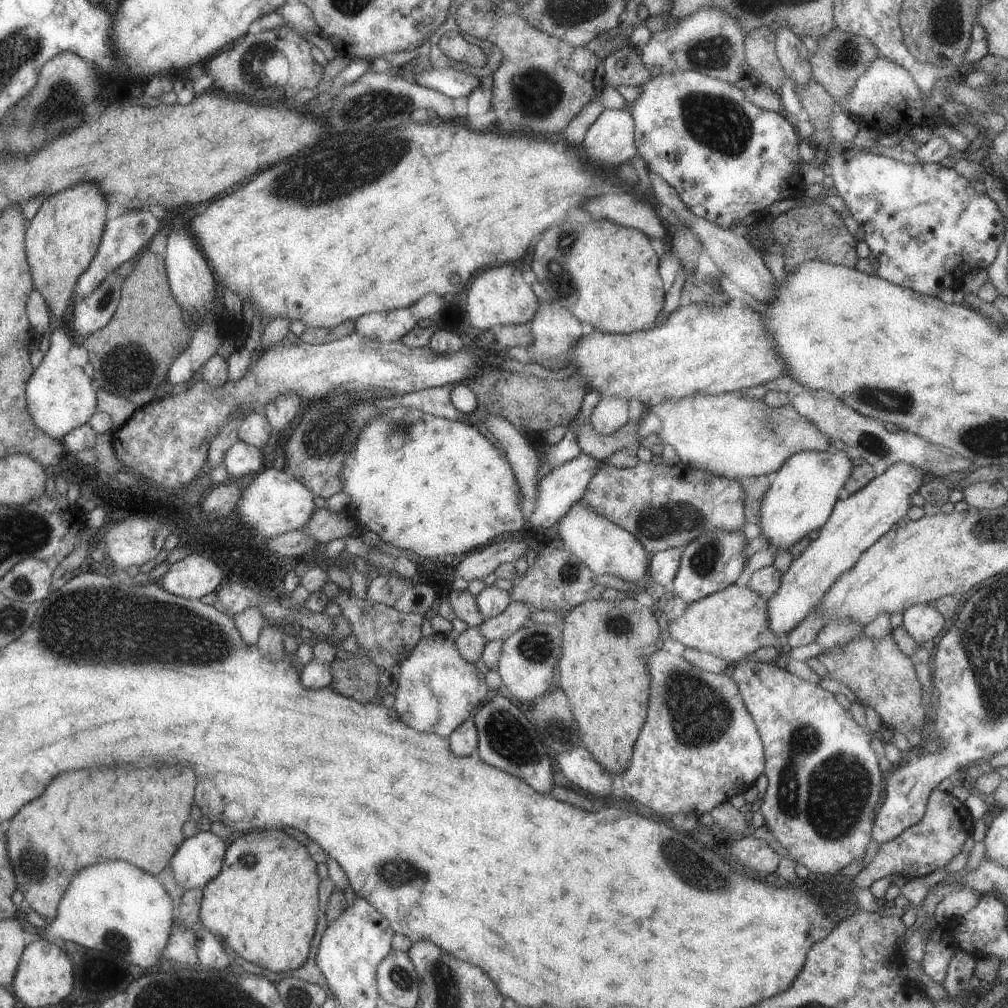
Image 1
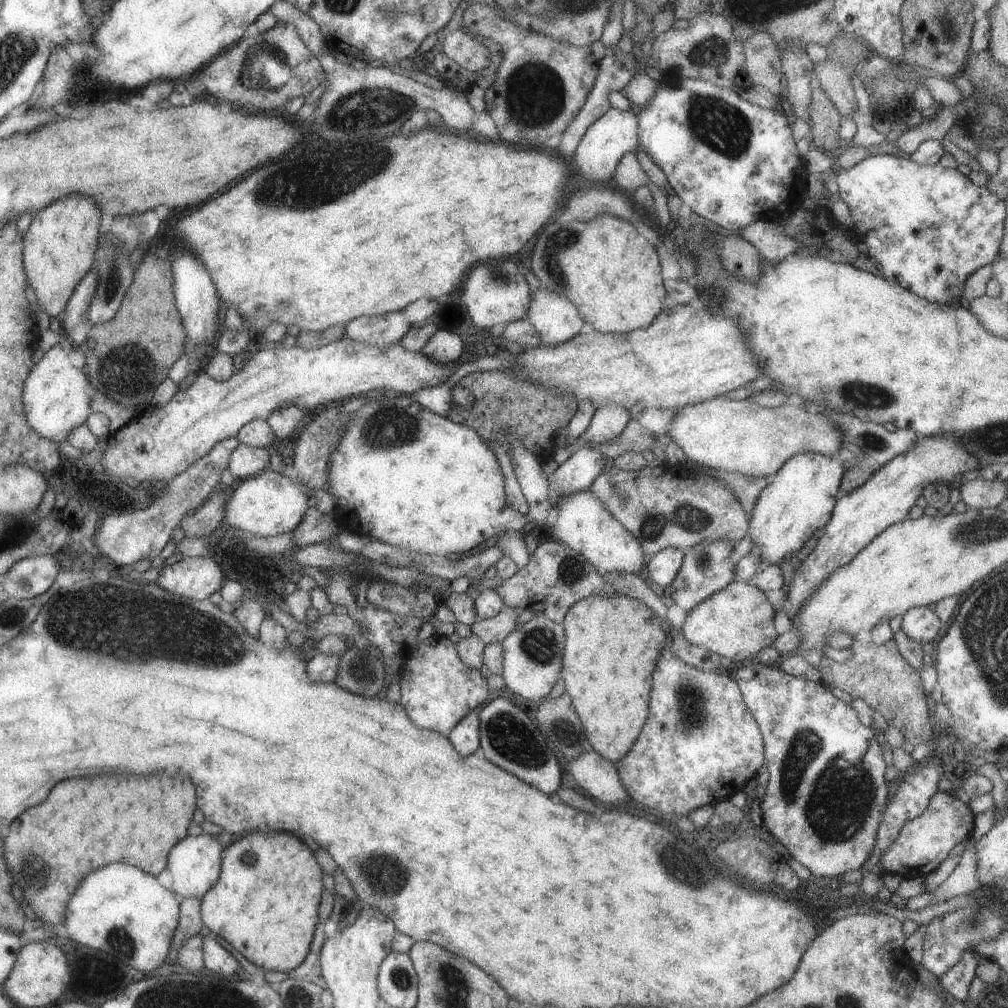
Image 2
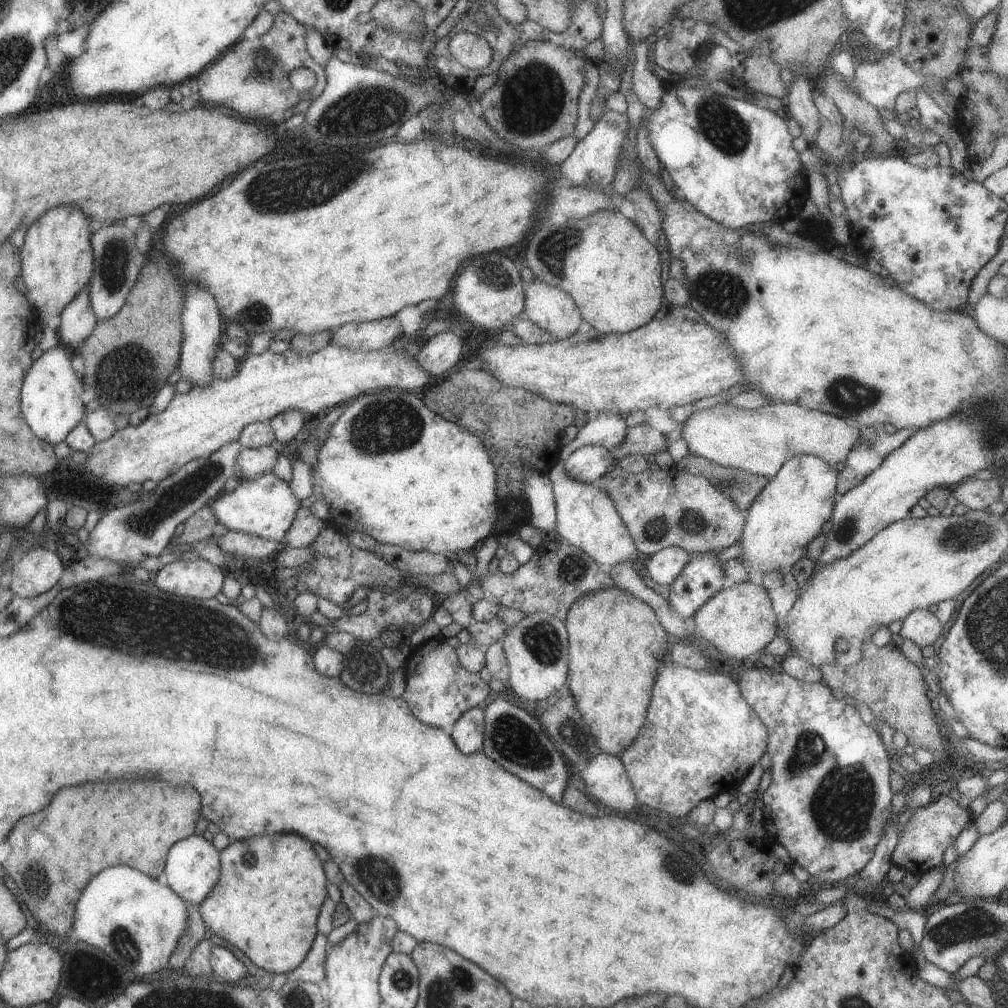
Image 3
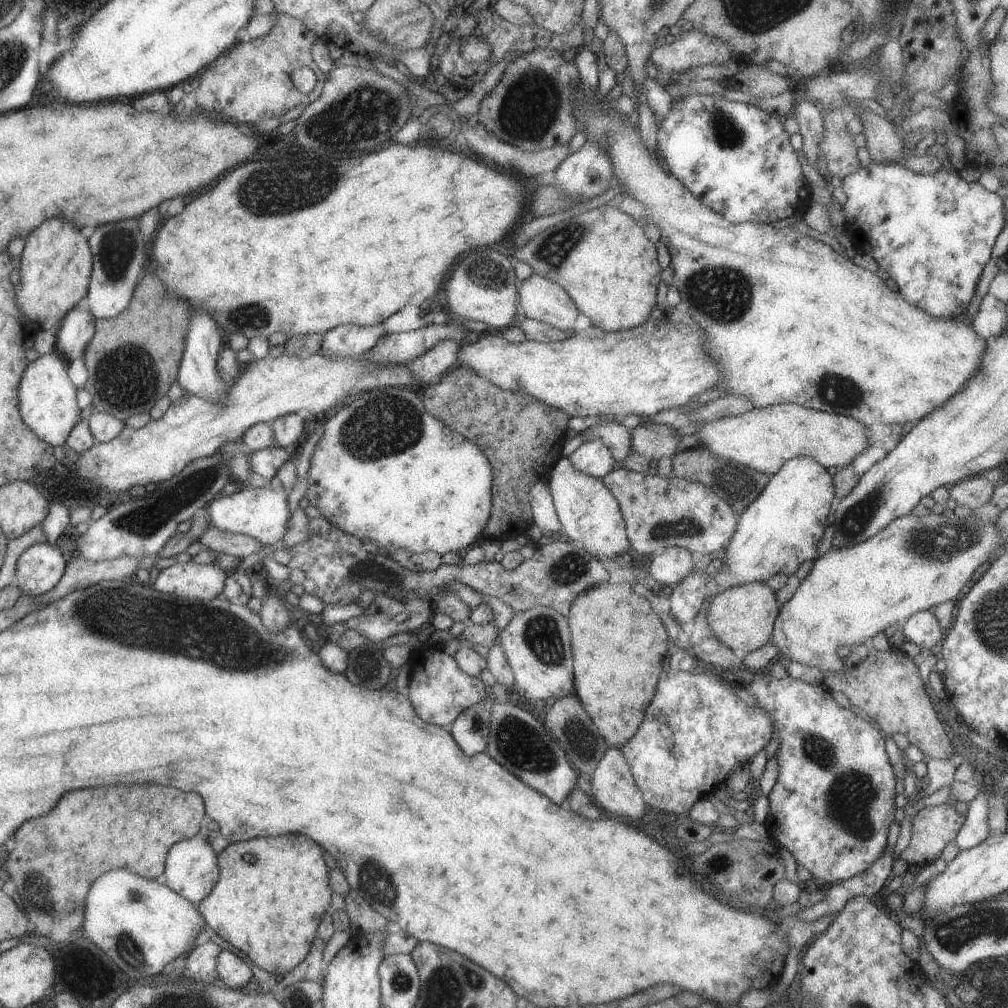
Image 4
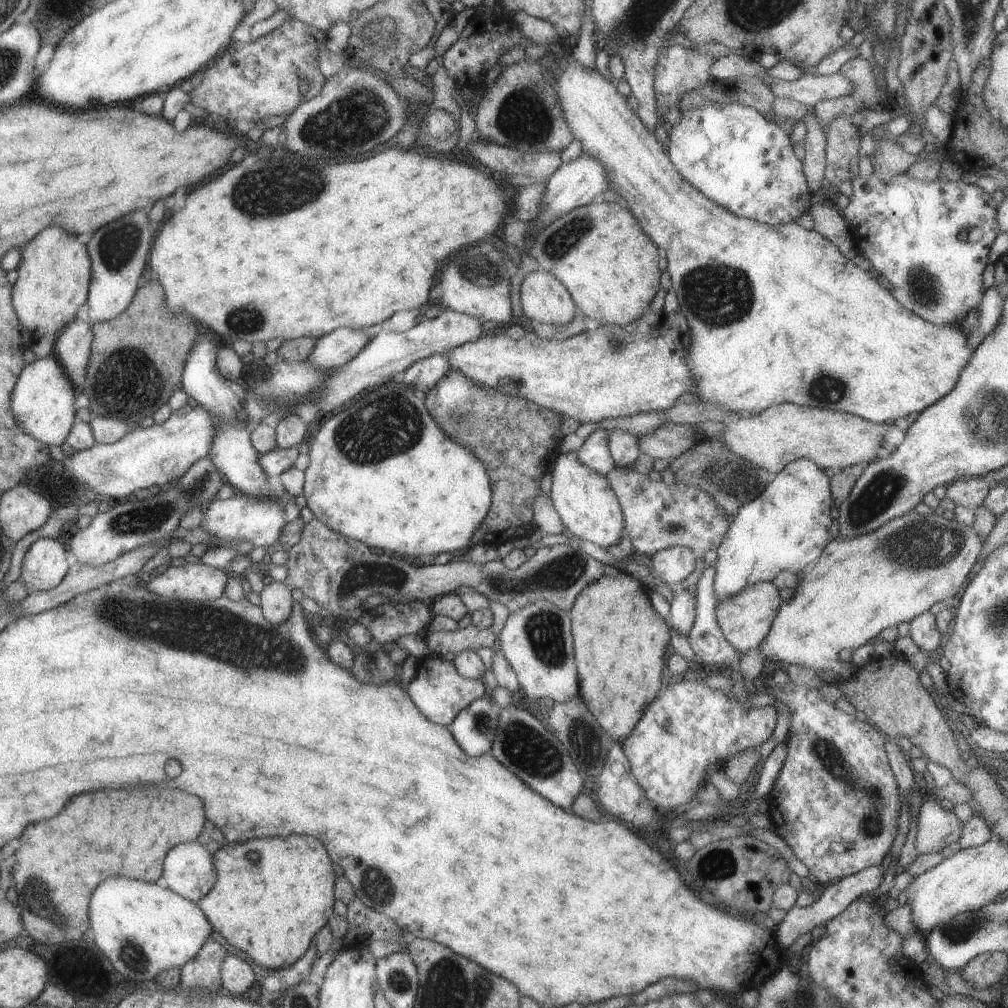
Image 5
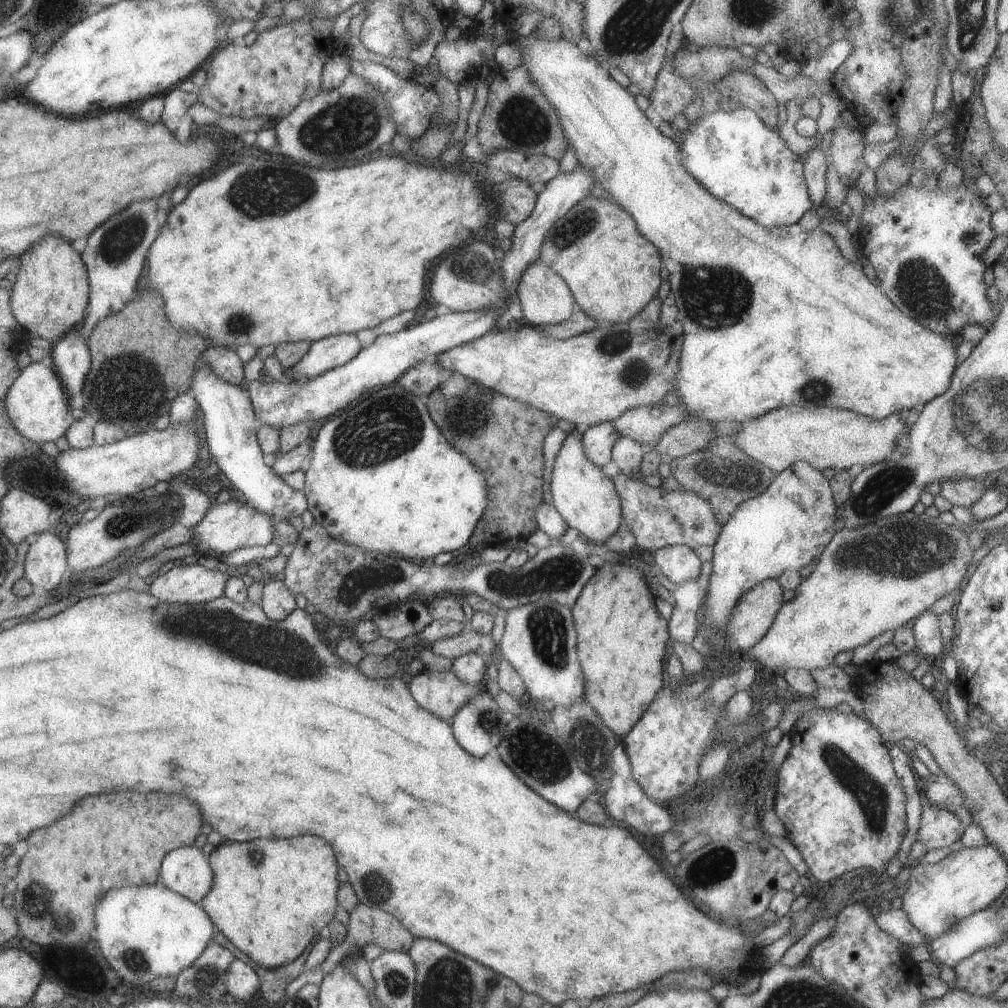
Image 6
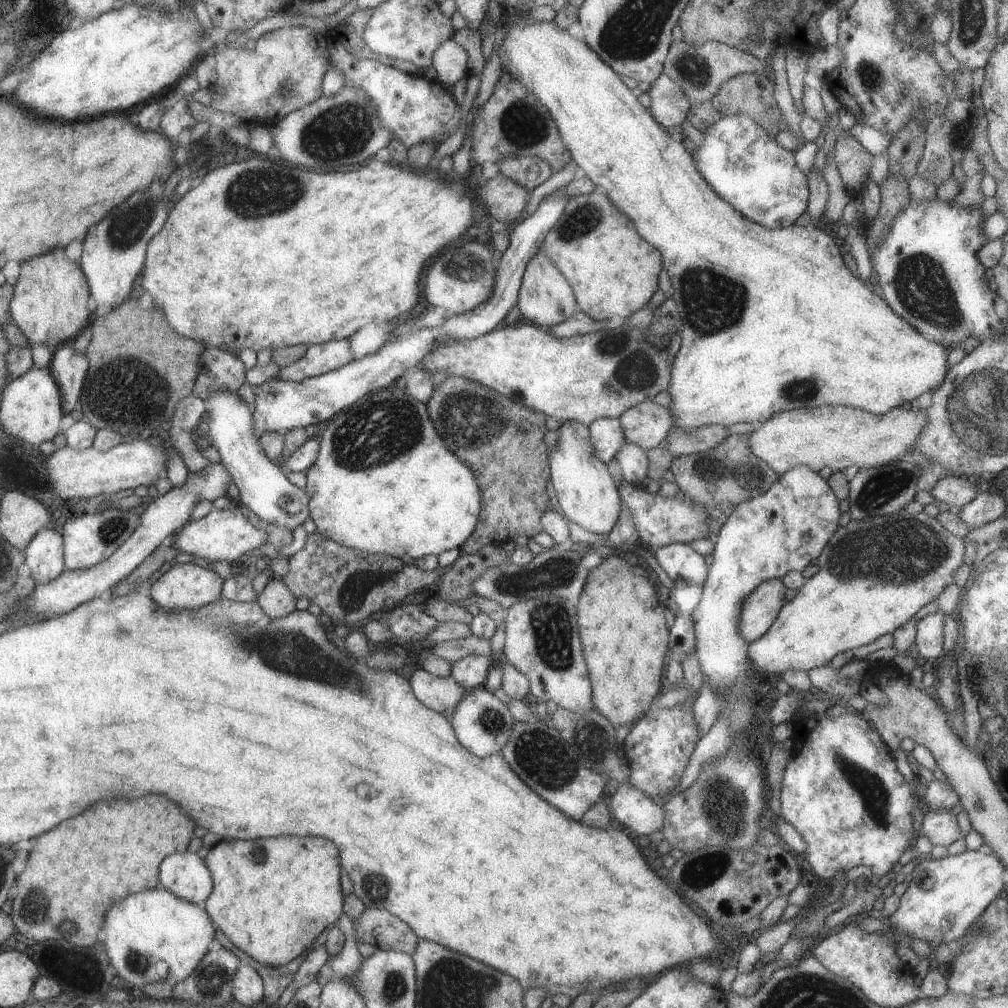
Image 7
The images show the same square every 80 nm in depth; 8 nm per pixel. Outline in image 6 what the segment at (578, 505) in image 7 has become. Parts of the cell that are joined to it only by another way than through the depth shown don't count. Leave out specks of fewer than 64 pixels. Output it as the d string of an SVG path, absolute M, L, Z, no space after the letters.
M581 427L569 432L555 456L553 462L550 491L552 504L568 528L580 533L582 540L587 544L603 544L609 536L617 532L623 521L620 512L619 498L614 490L614 484L603 473L602 468L591 464L581 448Z

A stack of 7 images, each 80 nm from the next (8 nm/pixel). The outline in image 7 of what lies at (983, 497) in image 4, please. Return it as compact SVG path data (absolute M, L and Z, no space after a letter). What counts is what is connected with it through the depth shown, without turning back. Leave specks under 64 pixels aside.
M941 474L940 479L933 484L928 493L937 502L961 509L979 494L978 481Z

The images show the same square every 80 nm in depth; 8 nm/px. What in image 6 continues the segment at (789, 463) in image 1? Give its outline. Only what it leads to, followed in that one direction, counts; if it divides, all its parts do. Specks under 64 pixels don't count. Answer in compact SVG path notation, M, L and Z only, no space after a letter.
M798 461L785 470L776 474L767 489L755 498L745 500L737 509L726 518L719 532L719 538L712 548L712 570L707 586L707 594L703 598L703 606L696 614L698 624L709 624L719 634L724 634L725 624L731 616L735 602L747 590L750 590L766 579L777 579L779 574L786 571L798 572L812 561L817 561L823 548L833 537L836 506L828 480L822 472L813 468L804 461Z

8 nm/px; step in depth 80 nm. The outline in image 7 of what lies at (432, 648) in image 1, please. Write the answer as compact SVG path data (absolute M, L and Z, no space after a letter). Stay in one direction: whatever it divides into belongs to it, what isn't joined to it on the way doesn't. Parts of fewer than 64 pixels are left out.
M417 669L411 674L408 681L415 698L421 704L435 712L444 714L447 719L450 718L459 699L462 699L465 694L463 688L455 682L451 675L437 677L423 669Z

